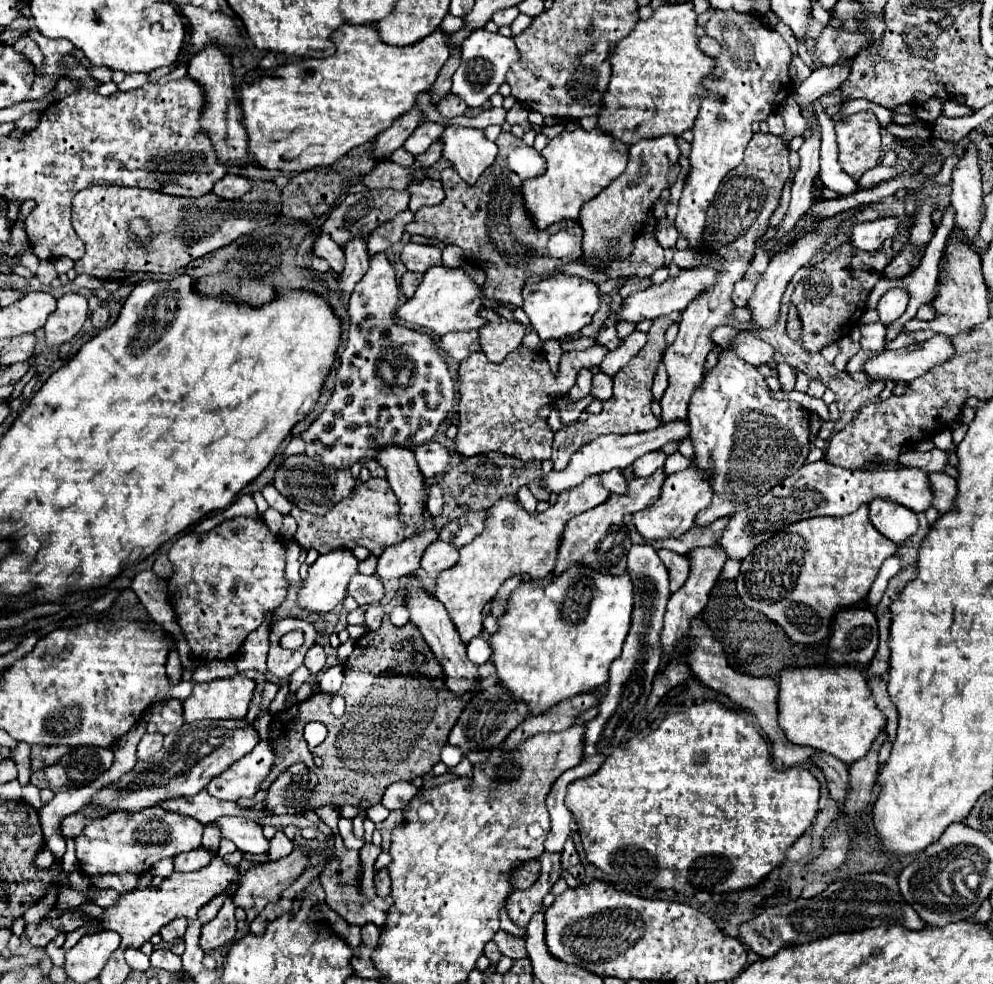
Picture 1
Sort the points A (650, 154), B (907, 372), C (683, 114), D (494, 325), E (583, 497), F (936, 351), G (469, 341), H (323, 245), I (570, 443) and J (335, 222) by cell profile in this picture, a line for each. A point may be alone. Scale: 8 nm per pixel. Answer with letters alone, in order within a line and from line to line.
A
B F
C
D
E
G
H
I
J

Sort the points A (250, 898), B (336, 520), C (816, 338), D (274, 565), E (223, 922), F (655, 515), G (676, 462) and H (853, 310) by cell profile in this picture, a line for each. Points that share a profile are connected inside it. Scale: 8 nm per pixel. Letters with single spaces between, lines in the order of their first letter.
A
B
C H
D
E
F
G

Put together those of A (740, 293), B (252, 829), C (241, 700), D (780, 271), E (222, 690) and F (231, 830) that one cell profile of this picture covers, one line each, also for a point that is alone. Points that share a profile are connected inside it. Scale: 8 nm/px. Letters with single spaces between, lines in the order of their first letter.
A
B F
C E
D

